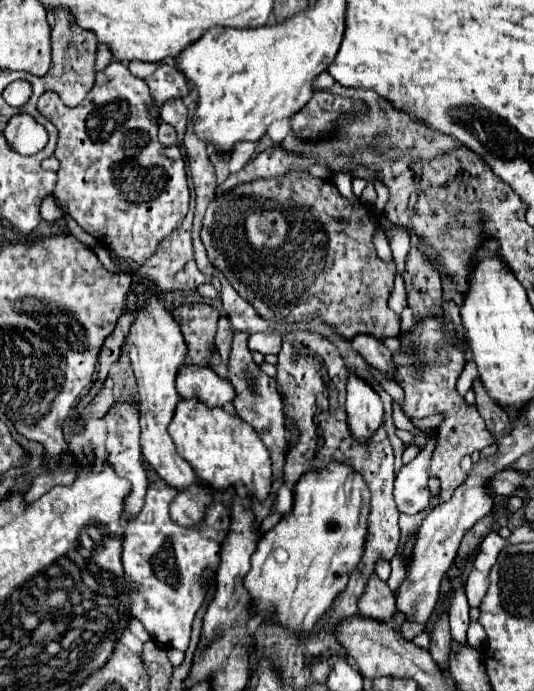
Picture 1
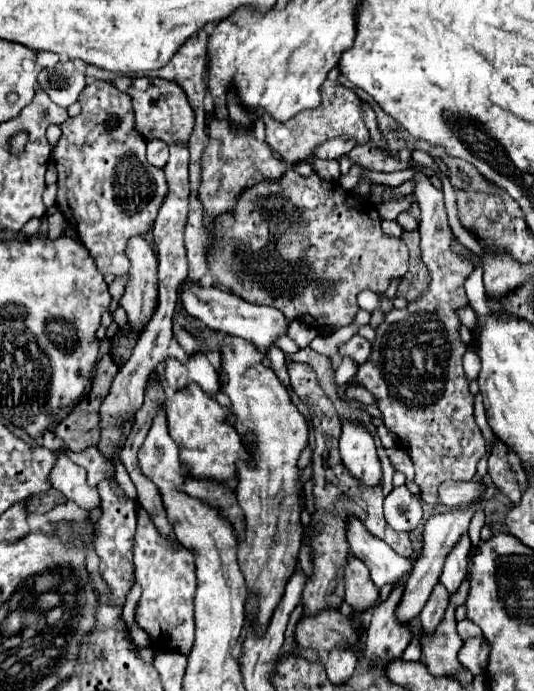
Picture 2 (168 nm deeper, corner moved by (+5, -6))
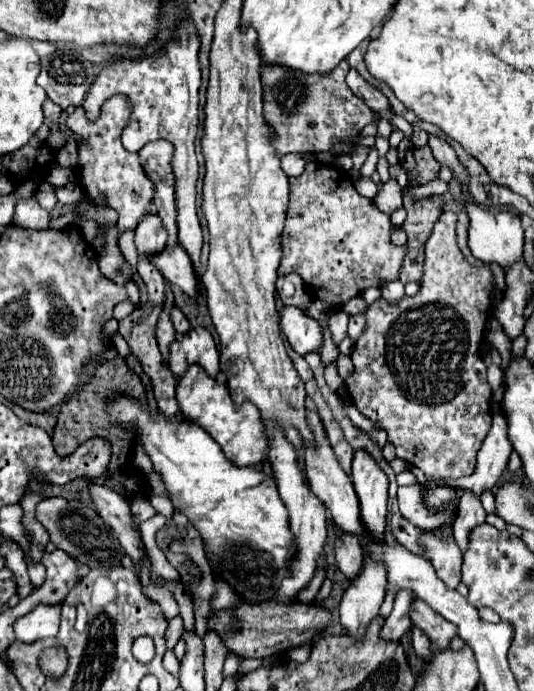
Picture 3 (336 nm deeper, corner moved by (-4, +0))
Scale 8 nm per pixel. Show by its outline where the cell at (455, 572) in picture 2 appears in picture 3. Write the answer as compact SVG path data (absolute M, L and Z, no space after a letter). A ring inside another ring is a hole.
M465 489L463 495L461 495L461 499L459 499L457 519L455 519L455 523L453 523L455 541L457 541L457 545L459 545L463 551L467 549L467 537L469 537L471 529L473 529L475 525L485 523L485 517L487 517L487 513L485 513L485 509L483 509L479 497L477 497L473 491Z

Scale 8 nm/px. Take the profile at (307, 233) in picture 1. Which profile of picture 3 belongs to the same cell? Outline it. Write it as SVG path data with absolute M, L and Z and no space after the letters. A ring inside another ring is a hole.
M311 161L305 165L305 171L299 177L289 177L289 211L287 223L283 229L283 263L281 273L289 255L289 273L297 273L319 299L325 299L331 305L343 305L345 301L361 295L369 287L381 287L387 279L399 279L399 269L403 263L403 253L407 247L395 247L389 239L391 221L389 215L381 213L373 201L361 197L353 183L335 167L325 163Z

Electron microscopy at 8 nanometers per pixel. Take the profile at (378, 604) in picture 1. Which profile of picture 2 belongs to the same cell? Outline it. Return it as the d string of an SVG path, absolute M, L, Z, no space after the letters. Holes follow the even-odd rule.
M354 555L348 557L344 581L346 581L346 603L350 605L352 611L368 611L376 607L380 599L378 587L372 583L368 567Z

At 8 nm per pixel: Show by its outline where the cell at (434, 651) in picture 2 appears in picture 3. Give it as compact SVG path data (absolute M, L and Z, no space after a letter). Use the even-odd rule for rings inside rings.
M419 597L413 599L409 607L409 617L415 627L419 627L437 649L447 649L451 639L457 635L455 625L451 625L447 619L443 619L437 611L433 611L425 601Z

